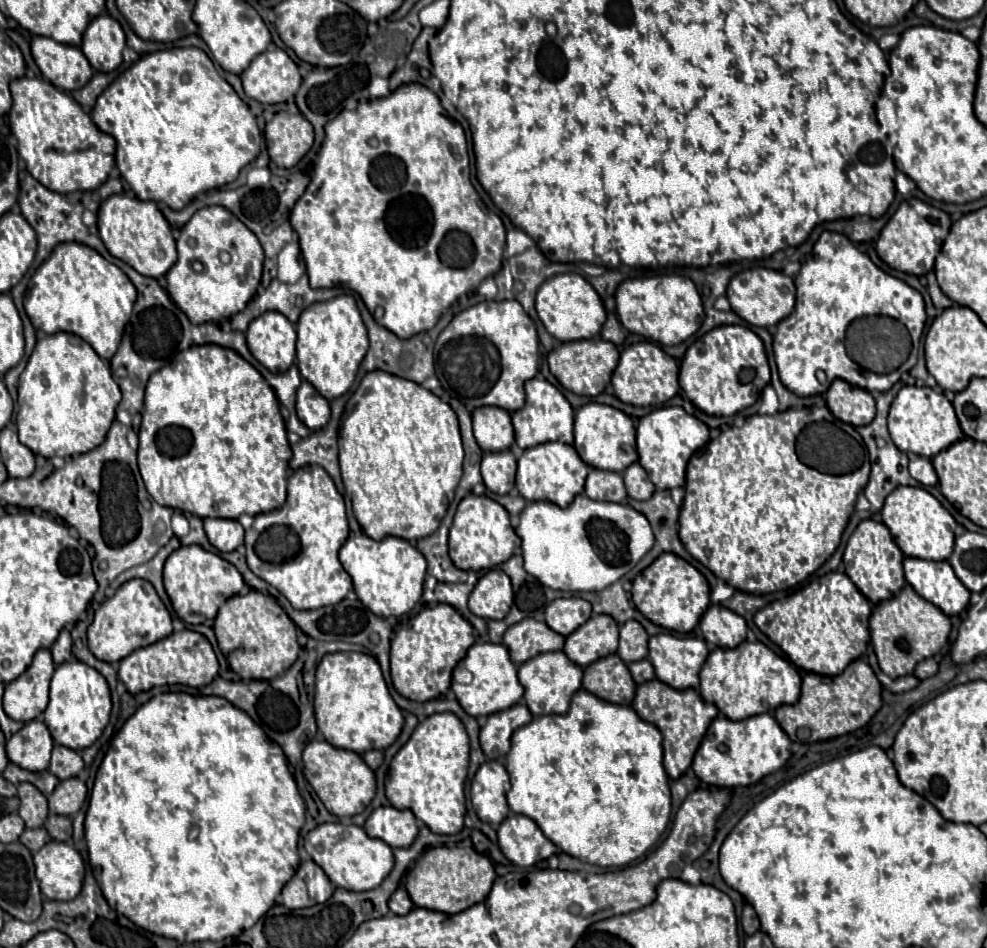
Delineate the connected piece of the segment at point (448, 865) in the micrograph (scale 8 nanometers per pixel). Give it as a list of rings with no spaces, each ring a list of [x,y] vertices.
[[[428,848],[416,862],[416,868],[408,872],[406,890],[418,908],[442,914],[458,914],[482,902],[488,896],[496,877],[492,860],[478,854],[474,848]]]

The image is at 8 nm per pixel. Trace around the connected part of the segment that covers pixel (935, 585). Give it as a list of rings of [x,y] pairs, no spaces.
[[[904,558],[906,582],[946,616],[964,612],[970,604],[970,590],[958,580],[948,562]]]

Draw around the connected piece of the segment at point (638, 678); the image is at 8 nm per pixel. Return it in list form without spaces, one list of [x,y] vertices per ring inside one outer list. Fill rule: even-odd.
[[[648,660],[632,662],[628,668],[630,668],[630,674],[634,676],[634,682],[638,682],[638,684],[644,684],[644,682],[650,682],[650,680],[656,678],[654,668],[652,668],[652,664]]]

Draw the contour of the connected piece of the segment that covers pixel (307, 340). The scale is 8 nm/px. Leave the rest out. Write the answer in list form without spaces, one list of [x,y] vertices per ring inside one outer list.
[[[336,296],[326,302],[316,302],[302,312],[298,324],[296,342],[296,366],[300,376],[308,380],[324,398],[340,398],[350,390],[356,380],[360,362],[368,350],[368,334],[362,324],[362,316],[352,296]]]

